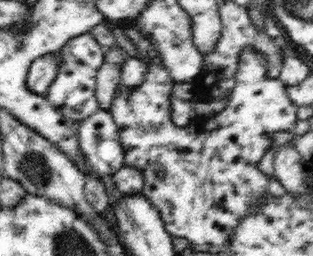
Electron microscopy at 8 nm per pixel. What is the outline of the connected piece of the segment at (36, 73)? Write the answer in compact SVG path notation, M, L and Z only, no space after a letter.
M50 52L31 62L26 78L26 87L30 92L43 95L54 82L60 70L59 52Z

